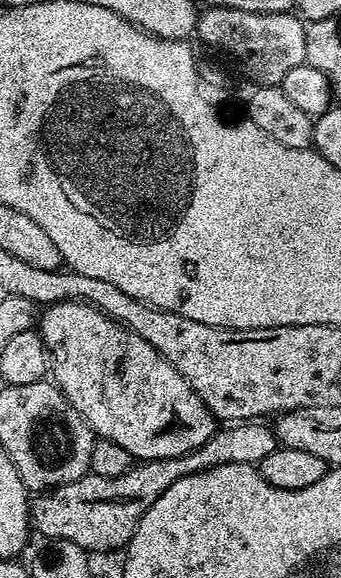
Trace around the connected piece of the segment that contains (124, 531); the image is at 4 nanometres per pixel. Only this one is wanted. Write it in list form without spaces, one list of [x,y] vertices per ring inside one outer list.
[[[240,421],[235,425],[221,426],[213,433],[206,445],[177,459],[150,459],[137,462],[122,477],[98,477],[91,473],[78,481],[53,487],[40,499],[31,504],[30,523],[48,538],[74,541],[84,551],[112,551],[115,547],[127,548],[140,518],[178,481],[187,475],[205,471],[208,467],[230,465],[231,463],[251,463],[259,465],[262,457],[270,457],[277,449],[276,432],[264,421]]]

